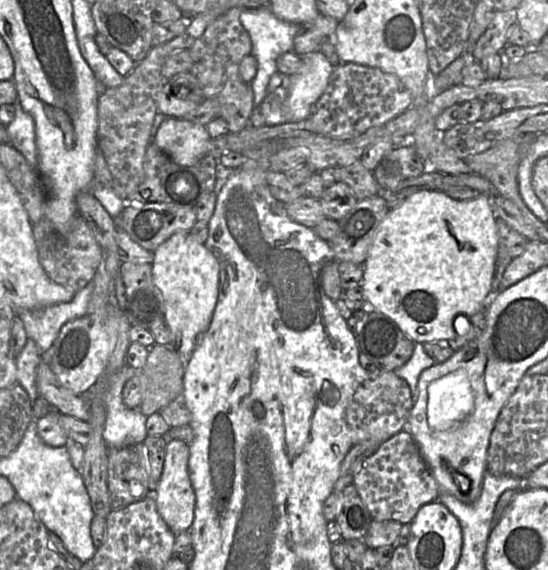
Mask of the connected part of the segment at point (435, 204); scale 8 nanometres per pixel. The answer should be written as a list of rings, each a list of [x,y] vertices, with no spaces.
[[[423,189],[410,195],[404,202],[392,208],[378,227],[368,256],[363,264],[364,275],[362,286],[370,310],[381,312],[391,318],[401,331],[414,342],[426,343],[439,340],[450,340],[456,336],[461,324],[467,324],[467,318],[482,310],[484,300],[491,291],[491,284],[496,270],[498,256],[497,219],[488,196],[476,196],[470,200],[458,200],[443,191]]]

